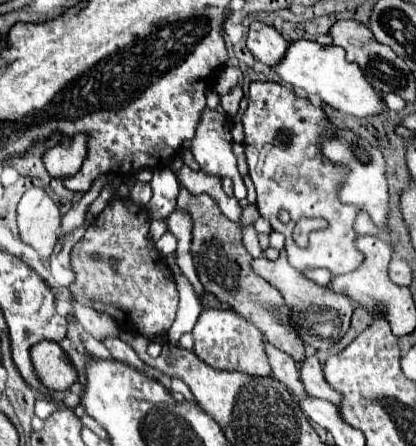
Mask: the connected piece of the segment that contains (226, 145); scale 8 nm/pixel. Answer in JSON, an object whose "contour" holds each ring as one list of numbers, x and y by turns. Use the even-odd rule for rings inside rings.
{"contour":[[205,109,197,127,197,135,191,143,191,151,197,163,201,165,201,171,219,177,231,177,234,186,237,187,237,196,234,197,242,200,247,196,247,188,243,179,239,177,231,145,233,139,227,115]]}

